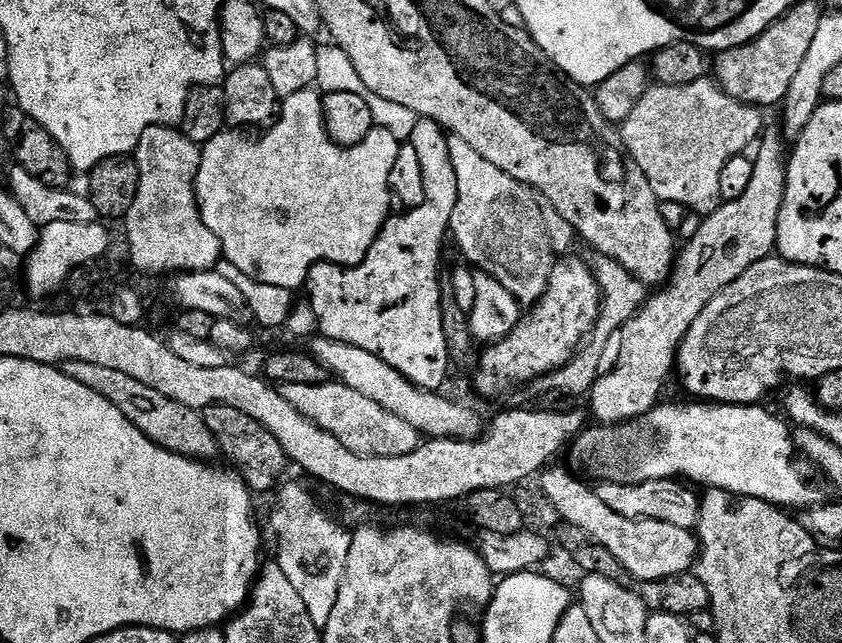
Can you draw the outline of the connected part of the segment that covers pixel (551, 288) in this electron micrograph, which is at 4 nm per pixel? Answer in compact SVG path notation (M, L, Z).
M571 258L557 259L546 294L525 315L506 338L487 345L479 353L474 369L476 392L480 396L500 396L519 384L531 385L576 358L598 322L601 293L596 273L587 264Z

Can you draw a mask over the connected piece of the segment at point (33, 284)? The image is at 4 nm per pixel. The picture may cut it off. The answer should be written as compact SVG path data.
M50 222L40 228L40 240L36 248L26 257L28 264L28 288L36 296L52 296L68 283L71 272L83 269L87 260L96 260L99 256L109 255L110 237L97 222Z

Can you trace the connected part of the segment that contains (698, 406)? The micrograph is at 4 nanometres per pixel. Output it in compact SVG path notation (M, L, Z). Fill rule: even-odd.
M661 402L646 415L627 420L625 424L585 427L571 445L570 452L576 455L582 467L597 472L601 481L610 484L641 484L683 478L693 485L704 484L705 489L720 488L737 498L765 500L784 510L803 510L825 503L823 490L808 480L807 474L796 465L798 449L793 433L788 433L789 425L779 415L771 416L764 406L754 404L688 403L692 404Z

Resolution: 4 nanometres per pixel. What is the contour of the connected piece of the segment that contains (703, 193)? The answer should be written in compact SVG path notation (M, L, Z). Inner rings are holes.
M709 78L690 82L690 86L649 87L618 135L659 200L680 203L692 214L707 214L722 203L719 182L726 162L761 135L766 121L760 116L761 109L730 98Z

